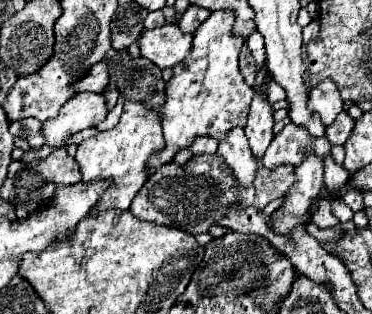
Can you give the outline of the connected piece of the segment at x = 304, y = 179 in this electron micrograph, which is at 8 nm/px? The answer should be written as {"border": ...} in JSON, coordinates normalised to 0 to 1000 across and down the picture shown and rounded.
{"border":[[[825,497],[809,529],[793,535],[793,580],[766,618],[766,650],[728,688],[723,713],[750,745],[777,745],[798,713],[825,713],[825,662],[841,631],[858,624],[868,592],[868,510],[858,497]]]}

